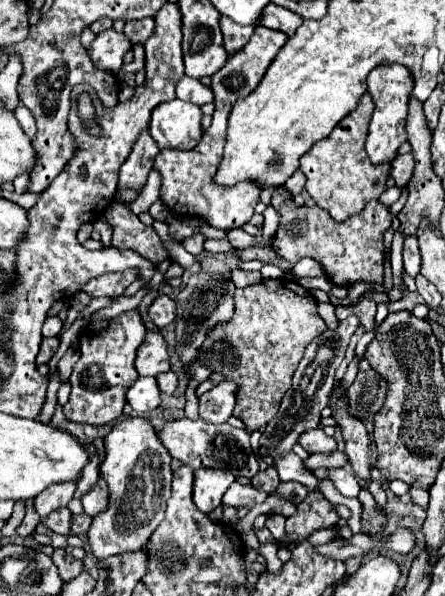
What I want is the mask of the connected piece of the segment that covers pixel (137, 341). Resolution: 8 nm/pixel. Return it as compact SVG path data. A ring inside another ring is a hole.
M125 311L119 317L107 321L89 321L79 335L79 351L81 357L73 365L71 373L71 395L63 405L63 413L67 421L89 423L93 427L107 425L121 417L125 405L125 393L129 385L139 377L135 371L135 353L141 345L147 329L141 321L139 311Z

